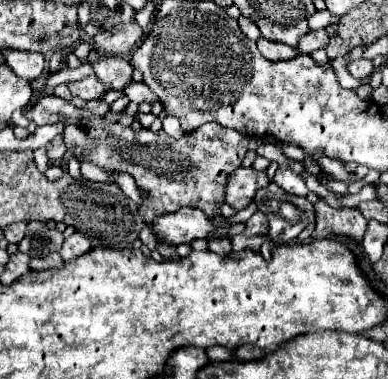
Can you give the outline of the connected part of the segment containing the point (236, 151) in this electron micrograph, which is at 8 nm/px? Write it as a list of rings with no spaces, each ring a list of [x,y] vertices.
[[[44,95],[28,109],[28,119],[36,121],[38,127],[49,123],[64,123],[64,143],[72,155],[80,161],[90,161],[110,173],[130,173],[138,187],[146,193],[146,205],[140,213],[146,223],[162,213],[174,213],[180,207],[198,207],[206,215],[218,215],[218,205],[224,203],[224,187],[234,169],[240,167],[248,151],[248,137],[234,129],[226,129],[218,123],[206,123],[180,139],[166,135],[164,131],[132,131],[130,139],[124,137],[96,137],[88,127],[74,123],[74,105],[62,97]]]

